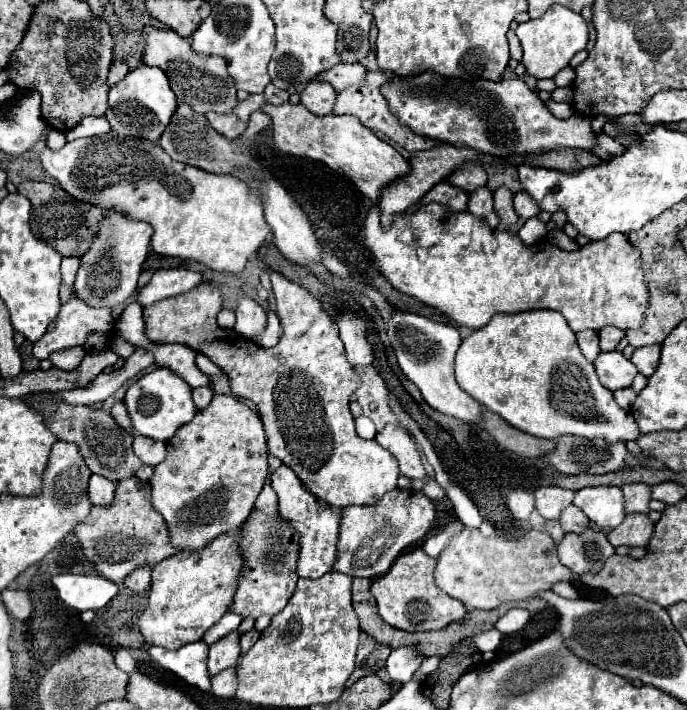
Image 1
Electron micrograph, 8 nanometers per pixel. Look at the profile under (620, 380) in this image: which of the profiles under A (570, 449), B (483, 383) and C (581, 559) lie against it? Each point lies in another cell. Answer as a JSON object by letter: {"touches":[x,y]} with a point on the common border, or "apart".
{"A":"apart","B":{"touches":[599,379]},"C":"apart"}

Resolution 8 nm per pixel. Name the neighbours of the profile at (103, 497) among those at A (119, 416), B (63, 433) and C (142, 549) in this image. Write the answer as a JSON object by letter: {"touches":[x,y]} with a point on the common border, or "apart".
{"A":"apart","B":{"touches":[105,477]},"C":{"touches":[111,501]}}

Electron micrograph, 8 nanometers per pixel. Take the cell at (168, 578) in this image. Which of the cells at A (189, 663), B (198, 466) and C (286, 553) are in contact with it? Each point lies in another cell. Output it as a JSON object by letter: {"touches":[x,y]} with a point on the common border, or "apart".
{"A":{"touches":[176,648]},"B":{"touches":[207,544]},"C":{"touches":[241,569]}}

